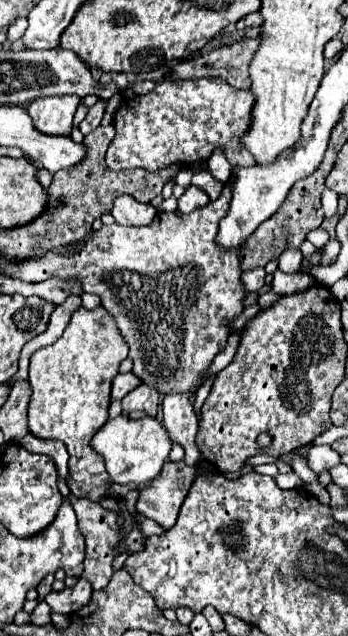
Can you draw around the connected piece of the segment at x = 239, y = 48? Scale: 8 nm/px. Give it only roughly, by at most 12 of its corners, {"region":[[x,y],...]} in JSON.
{"region":[[259,38],[175,64],[169,78],[217,76],[249,90]]}

